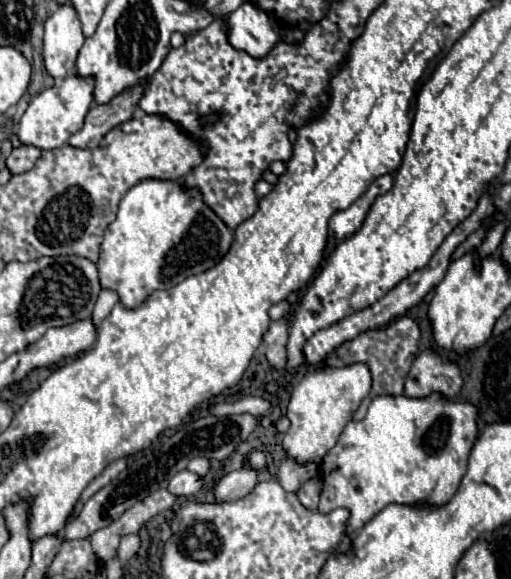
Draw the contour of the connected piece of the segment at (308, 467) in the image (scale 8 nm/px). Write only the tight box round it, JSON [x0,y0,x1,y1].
[278,455,318,493]

